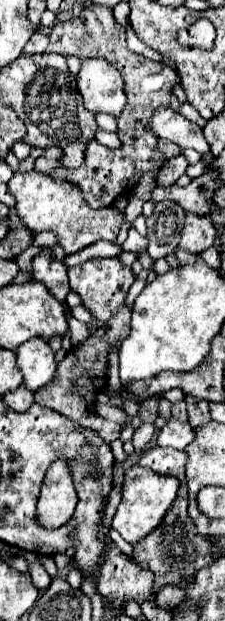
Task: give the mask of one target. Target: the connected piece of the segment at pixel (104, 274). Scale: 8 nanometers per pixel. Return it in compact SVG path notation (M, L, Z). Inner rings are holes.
M108 257L108 259L92 259L78 267L70 267L68 277L70 277L70 287L80 295L82 305L104 327L88 327L90 329L88 339L84 339L66 353L66 357L58 363L56 377L52 379L52 383L36 391L34 401L62 413L64 417L68 417L70 421L82 427L96 431L106 443L112 443L114 439L120 437L122 425L106 421L98 413L92 413L92 403L96 403L96 395L102 393L104 389L110 351L116 349L130 333L132 307L126 305L126 295L130 285L134 283L134 273L130 267L122 265L118 257Z

